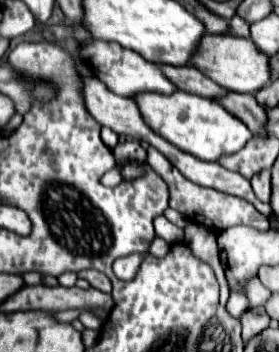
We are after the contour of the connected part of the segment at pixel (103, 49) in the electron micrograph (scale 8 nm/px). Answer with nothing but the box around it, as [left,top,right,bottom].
[82,40,176,98]

